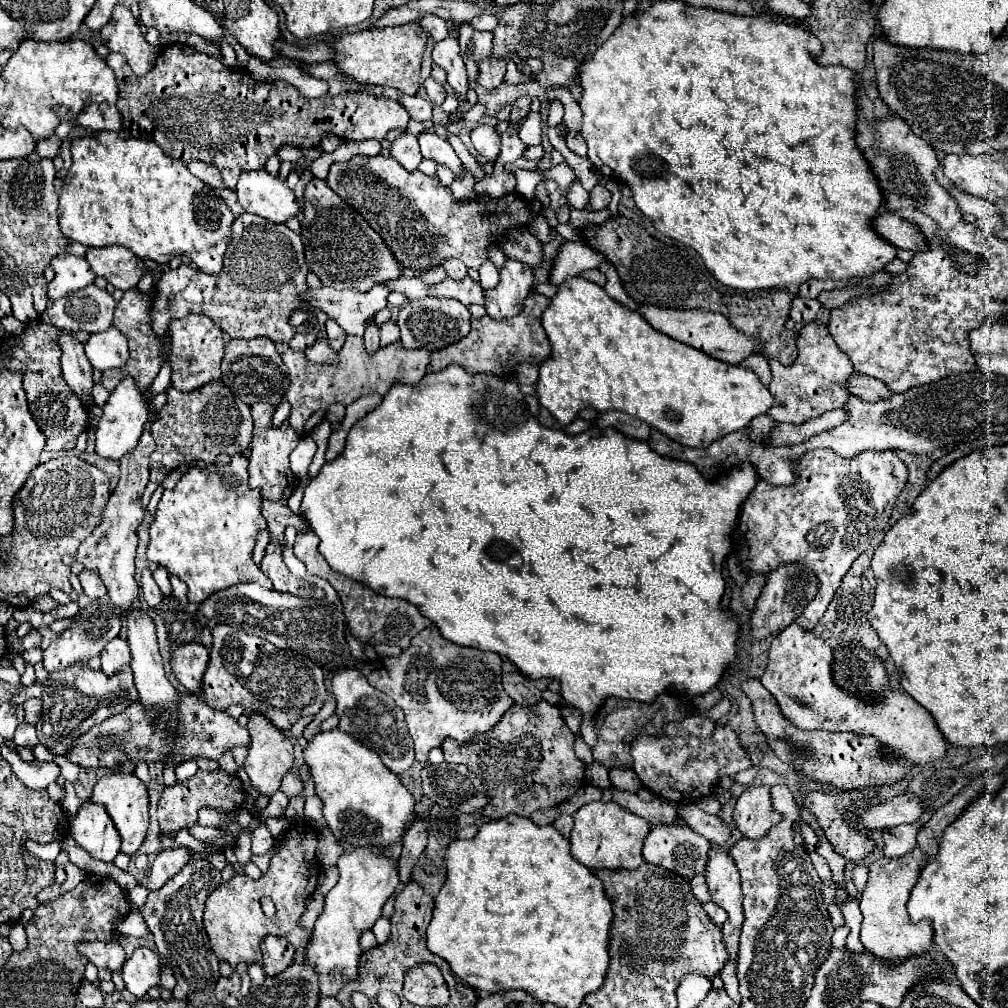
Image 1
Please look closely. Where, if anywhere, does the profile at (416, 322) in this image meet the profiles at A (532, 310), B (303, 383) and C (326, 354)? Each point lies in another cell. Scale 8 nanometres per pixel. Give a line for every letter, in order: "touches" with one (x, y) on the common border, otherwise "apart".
A: touches (455, 342)
B: touches (414, 348)
C: apart

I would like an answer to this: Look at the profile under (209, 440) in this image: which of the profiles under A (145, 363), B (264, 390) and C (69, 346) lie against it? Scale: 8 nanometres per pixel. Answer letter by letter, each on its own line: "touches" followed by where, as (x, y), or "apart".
A: apart
B: touches (233, 393)
C: apart

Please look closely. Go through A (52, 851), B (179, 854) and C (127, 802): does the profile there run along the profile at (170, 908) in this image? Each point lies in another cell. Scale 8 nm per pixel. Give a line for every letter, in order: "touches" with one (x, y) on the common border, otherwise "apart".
A: apart
B: touches (172, 876)
C: apart

